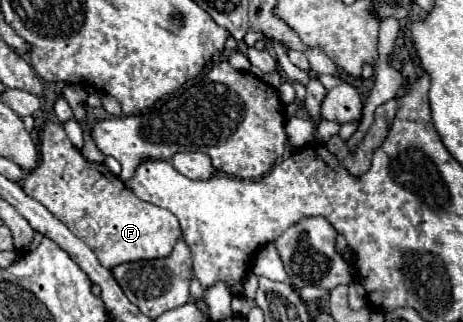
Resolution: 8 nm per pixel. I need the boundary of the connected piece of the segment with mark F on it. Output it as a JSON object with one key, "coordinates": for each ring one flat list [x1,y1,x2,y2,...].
{"coordinates":[[46,124,42,134,42,158,40,164,30,170,30,174,22,182,24,192,44,204,52,216,56,216,60,222,64,222,72,234,76,234,80,240,84,240,98,256,100,264,104,268,114,268,124,262,134,260,150,260,150,258,164,258,172,252,172,236,182,236,178,218,154,204,148,204,136,196,128,188,124,188,122,180,114,176,104,164,92,164,88,162,68,140,62,124]]}

